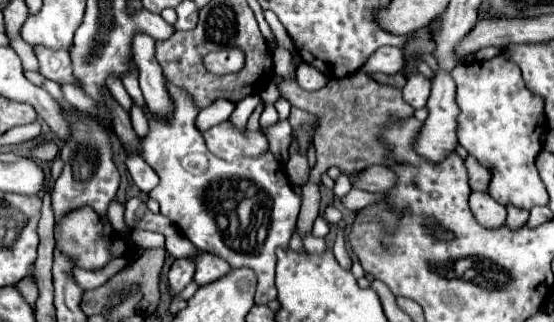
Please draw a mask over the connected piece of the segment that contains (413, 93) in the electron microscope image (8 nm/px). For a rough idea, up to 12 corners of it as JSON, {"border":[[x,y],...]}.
{"border":[[413,73],[403,87],[403,99],[421,109],[427,105],[431,81]]}

